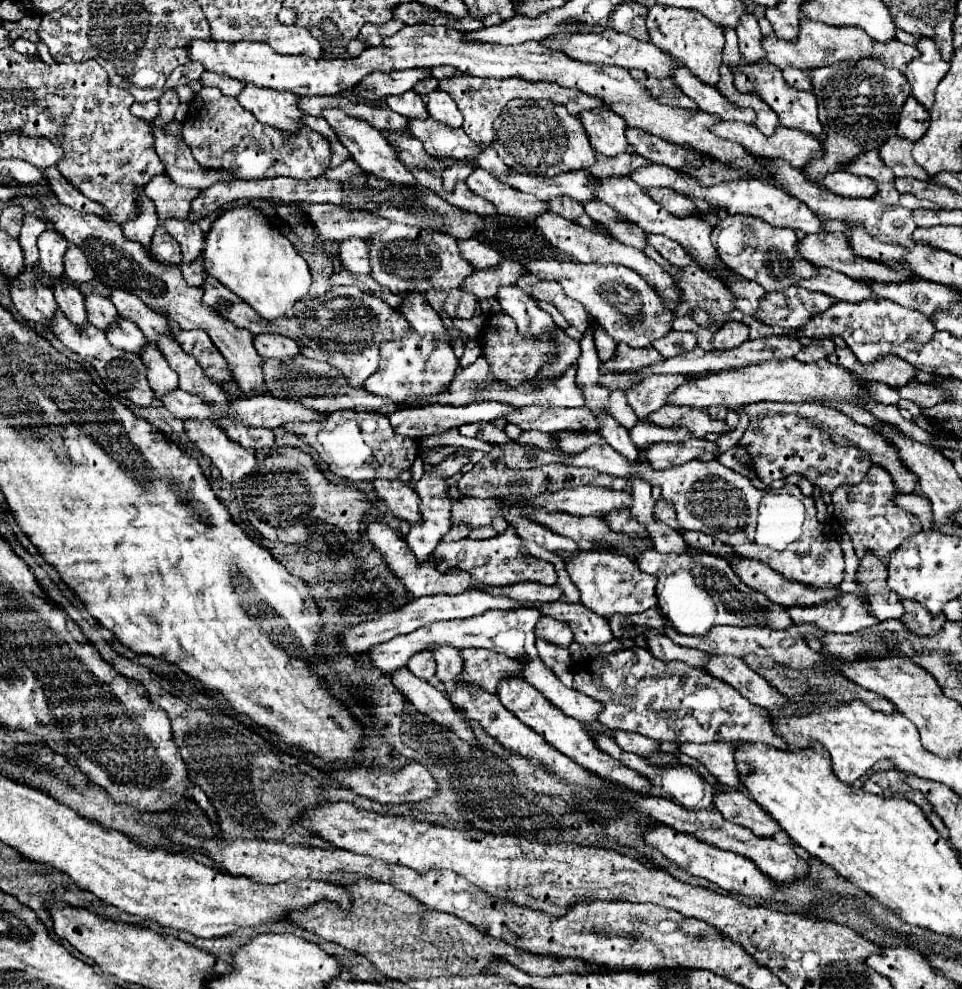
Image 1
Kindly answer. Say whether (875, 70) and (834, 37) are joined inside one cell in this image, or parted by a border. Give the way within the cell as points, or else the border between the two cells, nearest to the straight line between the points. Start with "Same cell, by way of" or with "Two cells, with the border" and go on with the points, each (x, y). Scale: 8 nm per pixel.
Two cells, with the border (808, 73), (818, 68), (831, 66), (832, 64), (861, 60), (861, 57), (865, 55), (881, 60), (882, 64), (885, 64), (887, 67), (903, 71)

